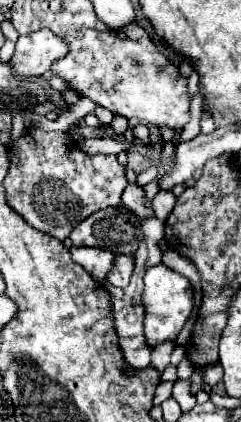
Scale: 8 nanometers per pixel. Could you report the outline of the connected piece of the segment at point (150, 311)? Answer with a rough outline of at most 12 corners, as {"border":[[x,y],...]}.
{"border":[[164,264],[144,274],[144,336],[176,340],[192,312],[190,282]]}

